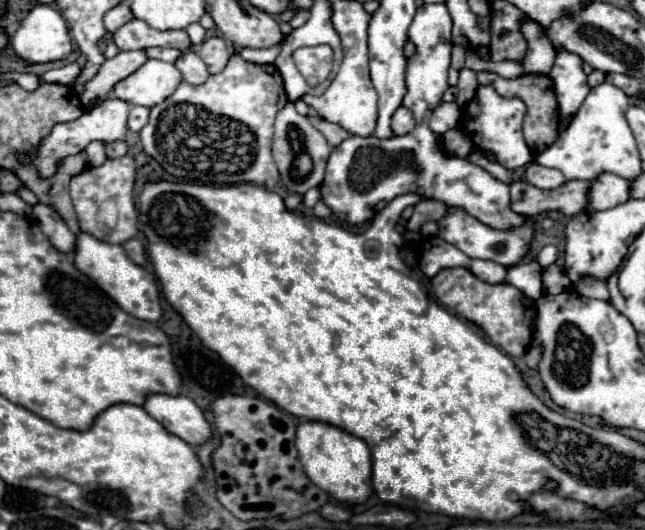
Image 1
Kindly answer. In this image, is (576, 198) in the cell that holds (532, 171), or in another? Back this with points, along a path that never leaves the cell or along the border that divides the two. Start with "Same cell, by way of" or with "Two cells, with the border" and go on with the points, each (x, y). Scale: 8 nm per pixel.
Two cells, with the border (525, 181), (536, 188), (544, 190), (558, 188), (558, 186), (562, 186), (567, 181)

